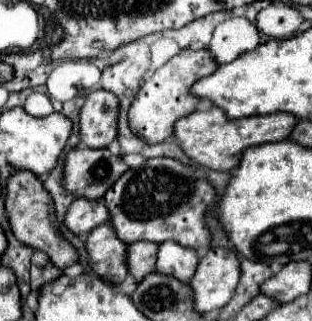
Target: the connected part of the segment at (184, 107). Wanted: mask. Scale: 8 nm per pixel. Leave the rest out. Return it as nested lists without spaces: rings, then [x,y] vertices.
[[[183,49],[179,55],[169,59],[163,67],[159,67],[151,79],[147,79],[135,101],[131,103],[131,113],[129,113],[129,127],[135,135],[145,139],[147,143],[161,143],[173,135],[175,121],[181,119],[183,115],[189,115],[197,111],[201,99],[197,95],[191,95],[191,83],[199,81],[205,75],[211,75],[219,65],[211,57],[209,49]]]

